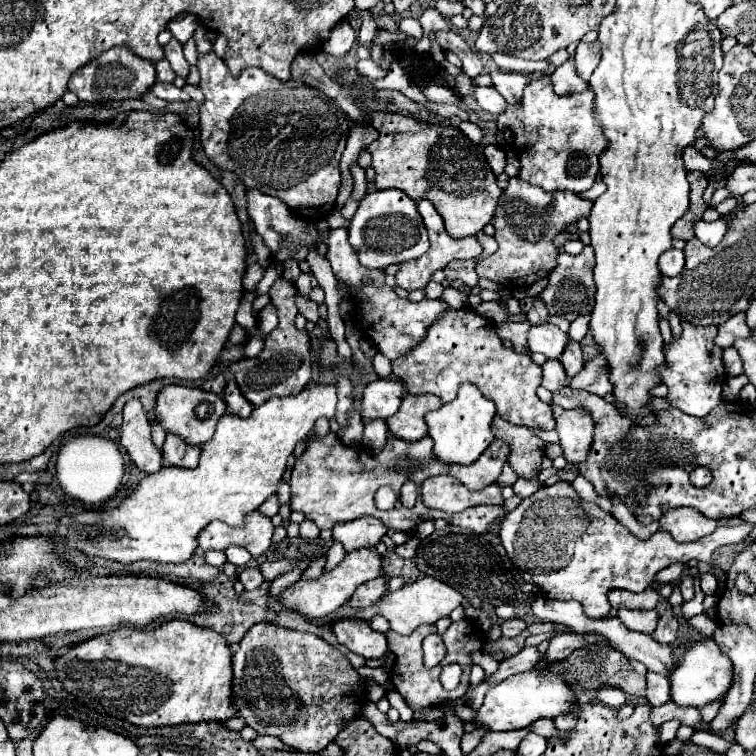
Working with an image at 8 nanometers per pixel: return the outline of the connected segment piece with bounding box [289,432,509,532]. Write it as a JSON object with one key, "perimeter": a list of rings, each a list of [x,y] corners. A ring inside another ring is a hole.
{"perimeter":[[[329,432],[327,436],[319,438],[313,436],[309,440],[307,450],[297,458],[293,474],[291,474],[291,510],[301,510],[309,520],[313,520],[321,530],[333,528],[339,522],[355,520],[361,516],[375,516],[379,518],[387,528],[401,530],[401,532],[411,532],[415,530],[417,524],[423,520],[431,518],[429,508],[423,502],[417,502],[415,508],[405,508],[401,502],[393,506],[393,510],[377,510],[373,496],[377,488],[381,486],[391,486],[395,492],[401,490],[401,486],[411,478],[417,486],[423,484],[425,478],[435,476],[435,474],[455,474],[461,476],[463,484],[473,486],[471,490],[483,490],[485,486],[493,484],[499,474],[503,464],[507,462],[509,456],[509,446],[503,440],[495,440],[481,456],[479,462],[461,466],[461,464],[439,464],[435,456],[431,458],[433,450],[433,440],[429,436],[417,440],[417,442],[407,442],[397,436],[389,436],[387,444],[381,452],[369,454],[367,450],[361,450],[359,446],[345,446],[335,432]]]}

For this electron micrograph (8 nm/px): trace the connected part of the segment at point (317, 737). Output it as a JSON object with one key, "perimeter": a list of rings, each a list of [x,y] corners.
{"perimeter":[[[259,622],[251,626],[233,654],[233,706],[241,718],[259,734],[271,734],[299,752],[321,752],[335,740],[349,718],[361,716],[359,708],[365,700],[367,680],[349,664],[337,646],[327,644],[323,638],[289,630],[277,624]]]}

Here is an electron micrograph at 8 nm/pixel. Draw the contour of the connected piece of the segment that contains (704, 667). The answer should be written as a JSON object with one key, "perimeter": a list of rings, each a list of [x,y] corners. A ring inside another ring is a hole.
{"perimeter":[[[707,638],[701,642],[693,642],[687,648],[685,656],[677,662],[669,680],[671,680],[671,700],[675,704],[703,708],[705,704],[709,704],[713,700],[721,700],[727,694],[727,690],[731,688],[731,680],[733,680],[733,664],[719,650],[717,642]]]}

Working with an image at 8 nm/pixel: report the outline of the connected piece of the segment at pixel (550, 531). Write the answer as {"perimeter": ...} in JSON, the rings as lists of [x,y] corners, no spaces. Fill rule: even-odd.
{"perimeter":[[[549,486],[547,498],[529,498],[527,502],[521,502],[513,512],[509,512],[501,524],[501,542],[511,558],[511,562],[521,572],[523,580],[537,586],[547,598],[553,600],[577,600],[583,604],[583,610],[591,618],[603,618],[609,614],[611,604],[607,600],[607,592],[621,588],[629,592],[643,592],[651,586],[655,574],[669,564],[675,562],[689,562],[689,560],[701,560],[711,566],[711,554],[715,548],[725,544],[737,544],[743,542],[751,532],[755,530],[753,524],[741,524],[741,526],[719,526],[713,534],[699,538],[697,542],[679,544],[675,542],[667,532],[659,530],[649,540],[635,538],[621,522],[617,522],[609,512],[601,510],[593,502],[583,502],[577,492],[571,486]]]}

